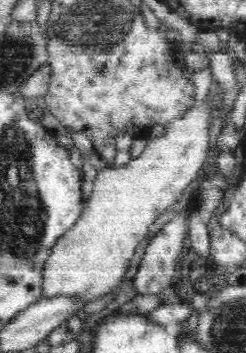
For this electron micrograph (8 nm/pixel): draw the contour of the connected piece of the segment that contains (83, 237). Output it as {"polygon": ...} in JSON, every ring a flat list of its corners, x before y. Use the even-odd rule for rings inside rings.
{"polygon":[[208,98,208,102,204,102,204,104,196,102,196,104,192,104,187,108,182,115,176,116,169,123,164,123,164,130,166,130,166,132,164,132,164,136,154,138,154,140,150,140,148,144,145,144,142,154,139,154,138,158,133,158,124,166,107,166,105,169,97,172,95,175,92,194,90,194,88,202,83,204,83,211,82,214,80,214,80,218,78,218,76,224,74,224,68,232,62,234,61,239,51,250,49,259,45,262,42,297,52,298,58,295,78,295,80,298,84,299,87,304,96,298,101,298,104,295,109,294,115,288,118,289,117,285,125,278,130,266,130,260,133,258,135,250,138,248,138,244,140,244,145,239,146,234,148,234,148,228,154,224,154,220,156,220,159,214,164,213,165,210,168,210,168,208,176,202,182,190,184,190,190,182,194,181,198,177,198,171,202,168,204,160,208,158,208,150,210,150,210,120,212,120,212,106,210,106,210,98]]}

